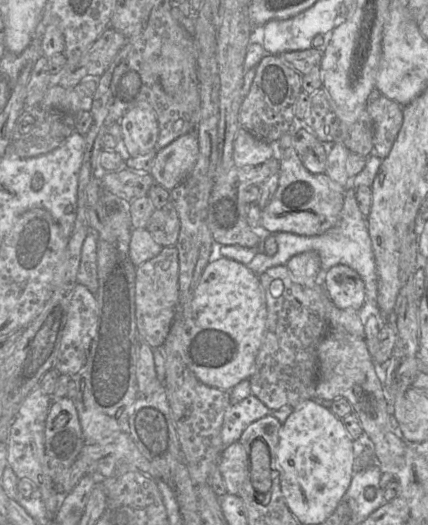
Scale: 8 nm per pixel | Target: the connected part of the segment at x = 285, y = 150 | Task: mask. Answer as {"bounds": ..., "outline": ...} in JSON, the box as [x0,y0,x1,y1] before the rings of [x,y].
{"bounds":[261,130,345,236],"outline":[[[292,130],[277,142],[275,158],[280,163],[278,188],[271,202],[261,210],[261,226],[275,234],[289,232],[302,236],[323,234],[337,224],[344,205],[345,190],[326,173],[312,174],[304,167],[292,145]]]}

